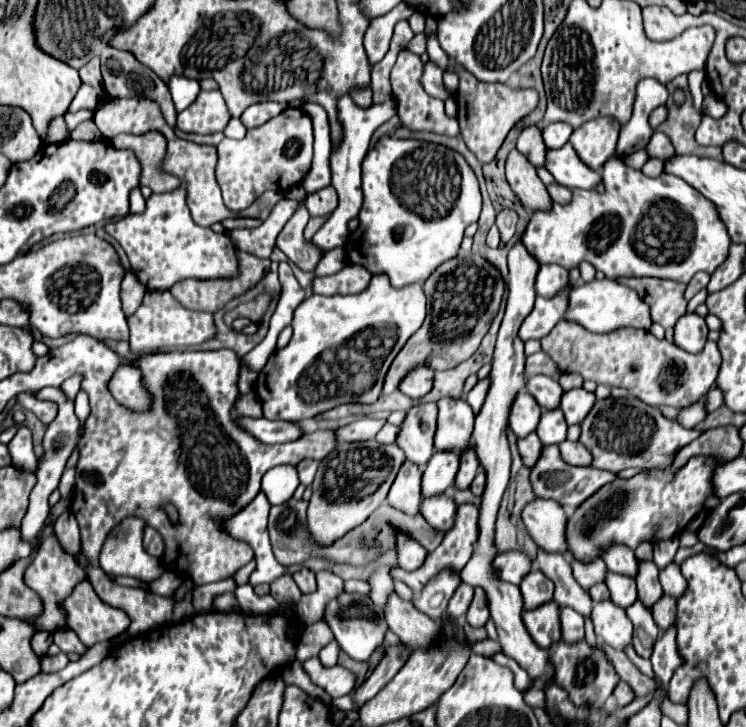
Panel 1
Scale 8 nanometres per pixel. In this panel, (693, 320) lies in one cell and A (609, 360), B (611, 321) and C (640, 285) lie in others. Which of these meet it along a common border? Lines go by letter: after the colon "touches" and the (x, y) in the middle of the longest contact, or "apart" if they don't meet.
A: touches (688, 351)
B: apart
C: touches (681, 316)

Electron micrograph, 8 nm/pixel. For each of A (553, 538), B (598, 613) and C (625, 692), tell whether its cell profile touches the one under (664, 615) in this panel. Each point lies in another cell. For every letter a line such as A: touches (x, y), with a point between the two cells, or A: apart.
A: apart
B: apart
C: apart

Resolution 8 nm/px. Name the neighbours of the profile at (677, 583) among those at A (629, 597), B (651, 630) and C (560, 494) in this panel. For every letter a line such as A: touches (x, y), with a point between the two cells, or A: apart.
A: apart
B: apart
C: apart

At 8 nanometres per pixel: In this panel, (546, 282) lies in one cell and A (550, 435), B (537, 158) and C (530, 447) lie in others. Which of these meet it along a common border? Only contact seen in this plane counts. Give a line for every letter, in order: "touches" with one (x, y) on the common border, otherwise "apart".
A: apart
B: apart
C: apart

